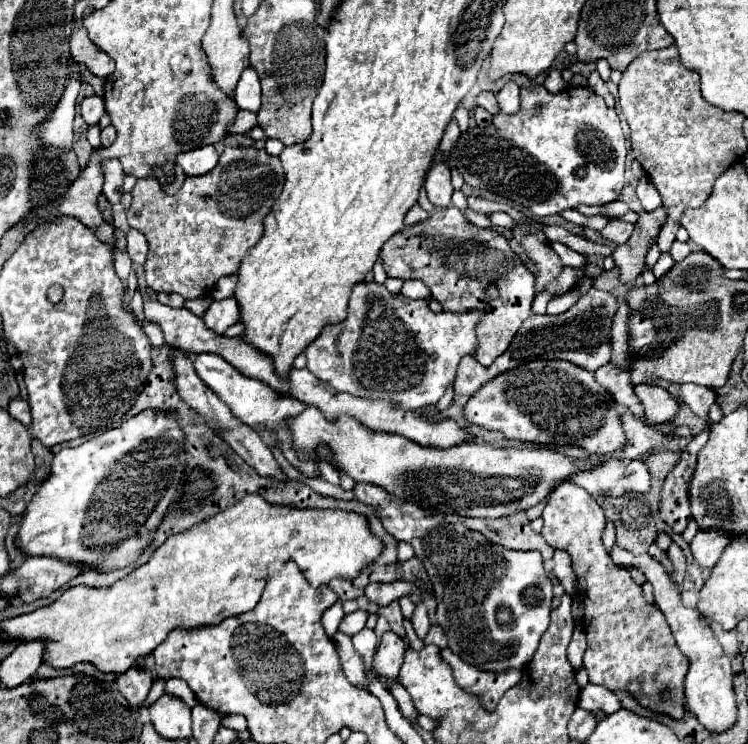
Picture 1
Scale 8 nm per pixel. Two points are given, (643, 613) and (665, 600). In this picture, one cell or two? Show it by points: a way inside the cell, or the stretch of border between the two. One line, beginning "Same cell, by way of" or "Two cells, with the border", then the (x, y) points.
Two cells, with the border (655, 605), (665, 616), (666, 622), (676, 639), (678, 648), (689, 662), (688, 673), (684, 682)

